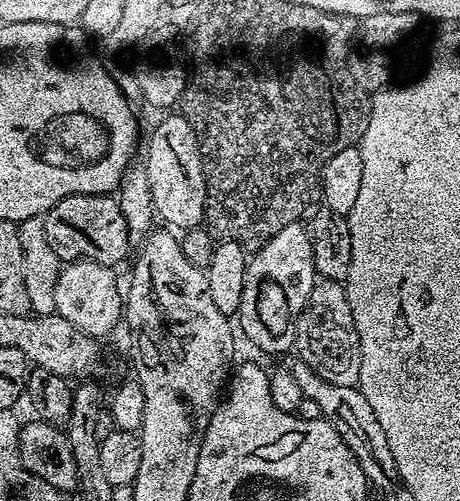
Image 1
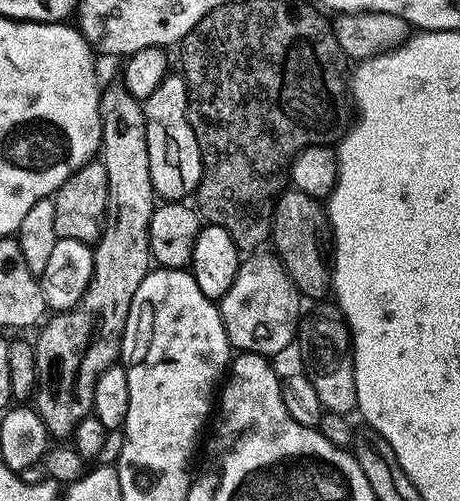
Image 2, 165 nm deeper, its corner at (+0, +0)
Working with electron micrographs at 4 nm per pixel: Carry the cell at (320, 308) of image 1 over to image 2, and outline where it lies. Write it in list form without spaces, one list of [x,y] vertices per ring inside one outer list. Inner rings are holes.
[[[336,310],[316,312],[307,320],[308,317],[298,328],[298,344],[304,347],[303,371],[314,384],[314,390],[317,391],[319,401],[322,402],[325,411],[349,415],[357,409],[357,388],[354,386],[354,362],[352,361],[352,333],[348,331],[343,315]]]

